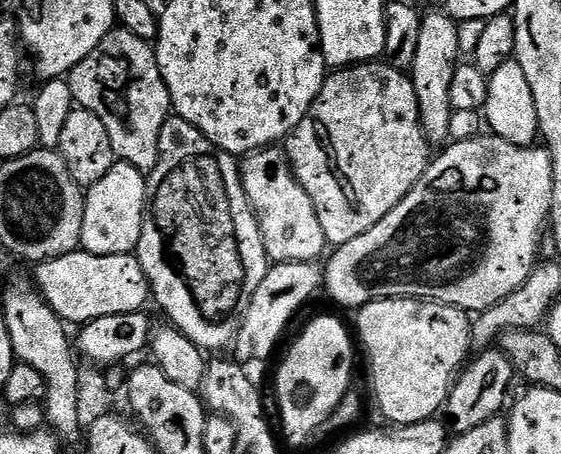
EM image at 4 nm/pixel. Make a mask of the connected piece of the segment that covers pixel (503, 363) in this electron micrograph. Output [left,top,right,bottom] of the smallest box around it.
[445,347,517,435]

